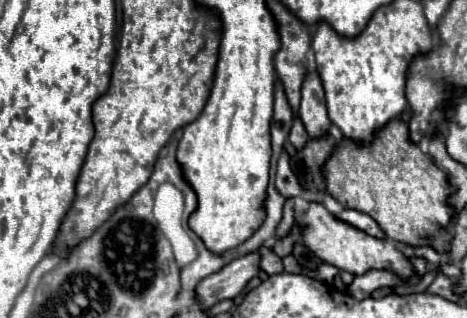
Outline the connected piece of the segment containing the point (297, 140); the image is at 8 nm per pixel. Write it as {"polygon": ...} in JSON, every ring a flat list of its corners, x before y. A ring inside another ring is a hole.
{"polygon":[[295,116,295,118,293,118,291,132,289,132,289,140,291,140,291,144,293,144,295,148,303,148,305,142,307,142,307,138,309,138,309,134,307,134,307,130,305,130,301,118]]}

